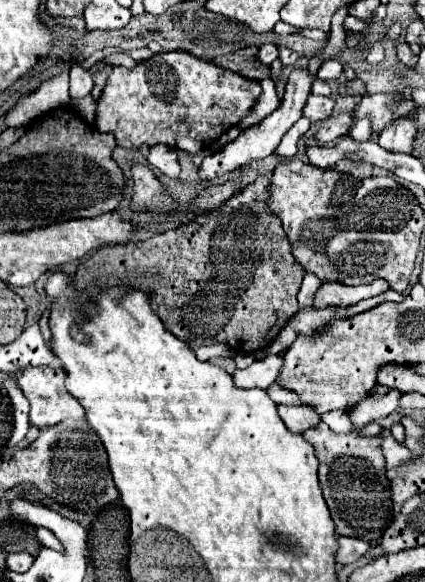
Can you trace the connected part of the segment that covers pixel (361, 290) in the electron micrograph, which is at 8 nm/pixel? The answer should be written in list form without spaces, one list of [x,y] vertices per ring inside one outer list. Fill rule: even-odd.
[[[376,279],[370,285],[358,285],[348,287],[344,283],[322,283],[316,297],[314,297],[314,309],[326,309],[326,307],[350,307],[356,305],[362,299],[374,297],[388,291],[388,283],[384,279]]]

